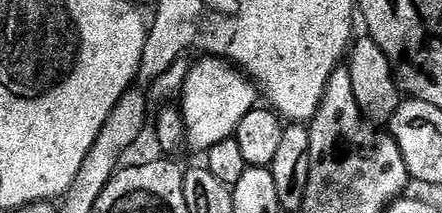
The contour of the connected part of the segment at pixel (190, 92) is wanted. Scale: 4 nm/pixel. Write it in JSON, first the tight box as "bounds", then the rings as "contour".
{"bounds":[180,56,260,152],"contour":[[[202,56],[199,62],[187,69],[180,91],[180,109],[186,125],[186,146],[189,149],[205,152],[212,144],[234,137],[236,128],[250,110],[260,102],[260,91],[245,74],[239,72],[229,62],[221,58]]]}

